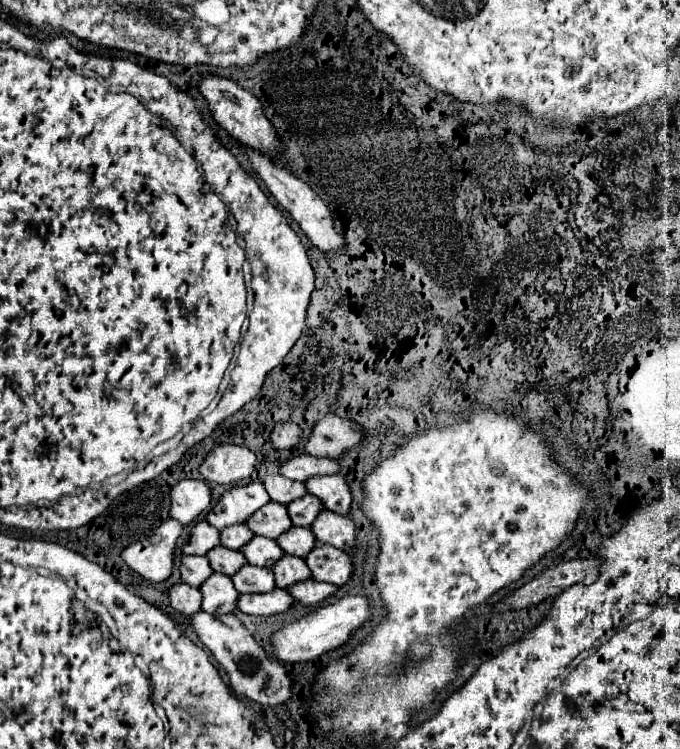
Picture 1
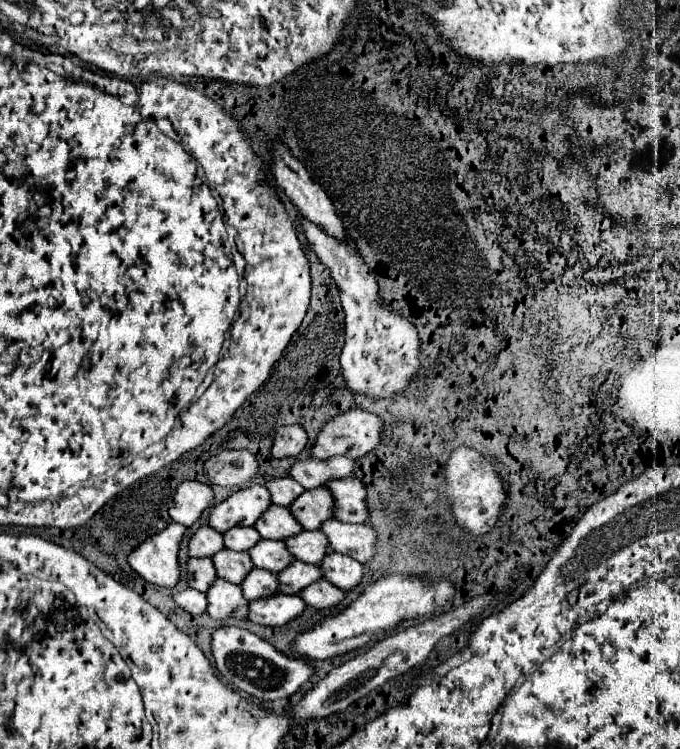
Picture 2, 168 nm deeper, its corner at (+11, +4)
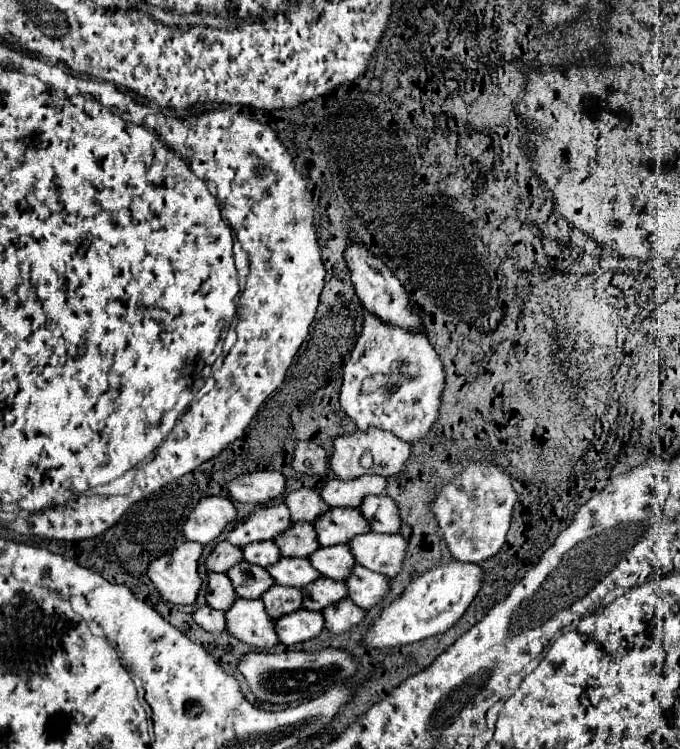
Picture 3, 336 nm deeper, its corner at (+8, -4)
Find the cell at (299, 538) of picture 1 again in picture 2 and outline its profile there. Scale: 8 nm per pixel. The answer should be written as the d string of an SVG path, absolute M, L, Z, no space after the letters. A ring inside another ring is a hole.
M301 531L299 535L291 535L283 539L283 543L287 545L289 553L295 559L313 565L319 565L321 559L325 557L325 551L329 549L329 543L321 531Z

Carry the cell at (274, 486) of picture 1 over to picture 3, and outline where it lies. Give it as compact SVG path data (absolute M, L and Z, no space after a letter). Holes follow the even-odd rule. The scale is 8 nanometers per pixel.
M298 489L288 493L286 505L292 513L292 523L298 523L298 521L314 523L330 509L316 489Z

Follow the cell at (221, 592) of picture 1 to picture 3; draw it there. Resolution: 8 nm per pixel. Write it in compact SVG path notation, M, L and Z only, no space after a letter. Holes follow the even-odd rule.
M242 597L236 599L230 611L226 611L226 619L228 619L228 633L244 641L252 649L266 651L280 643L274 629L274 619L266 613L264 603L260 599L258 601Z

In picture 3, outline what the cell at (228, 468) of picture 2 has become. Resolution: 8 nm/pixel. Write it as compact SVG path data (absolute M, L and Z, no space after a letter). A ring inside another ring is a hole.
M258 471L250 475L240 475L228 483L228 493L232 499L252 505L264 505L280 497L286 489L286 477L278 471Z

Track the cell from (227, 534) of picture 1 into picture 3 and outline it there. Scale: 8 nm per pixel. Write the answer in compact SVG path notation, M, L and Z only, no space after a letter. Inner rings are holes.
M274 541L268 543L252 543L250 547L244 547L244 559L248 563L260 565L260 567L270 567L280 561L280 549L276 547Z

